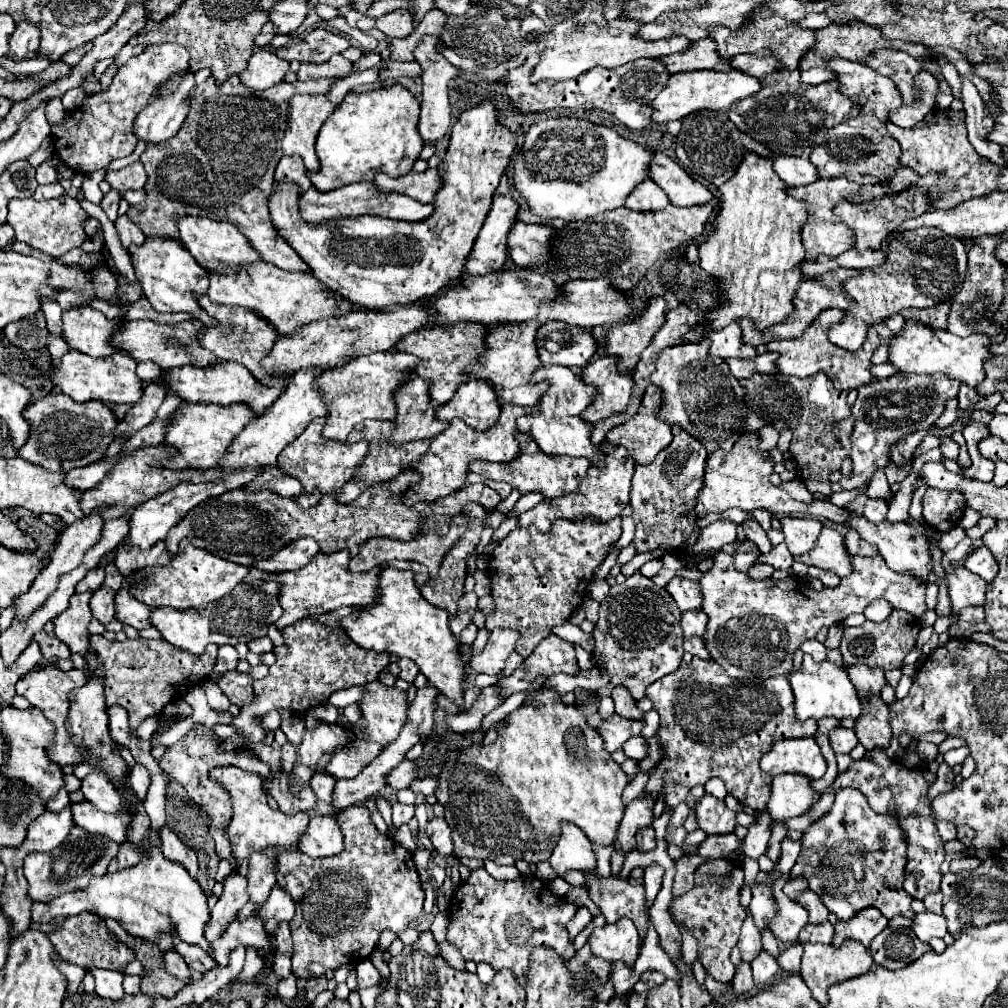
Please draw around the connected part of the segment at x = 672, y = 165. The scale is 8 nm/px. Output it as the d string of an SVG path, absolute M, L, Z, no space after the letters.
M661 152L653 158L649 178L665 190L673 206L703 206L713 200L713 192L707 186L693 180L675 160Z

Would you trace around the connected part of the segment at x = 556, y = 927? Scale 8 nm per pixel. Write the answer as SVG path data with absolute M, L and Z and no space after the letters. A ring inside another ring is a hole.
M479 868L475 872L471 872L469 880L463 882L459 886L459 890L455 892L455 896L451 898L449 904L449 926L447 926L447 942L453 944L465 960L473 960L473 962L487 962L491 964L497 972L499 970L511 970L515 974L515 980L519 986L527 988L529 978L527 978L527 970L529 970L529 952L537 946L545 946L545 948L553 948L561 958L571 958L575 956L573 950L573 942L569 942L565 924L575 916L577 906L565 900L555 898L541 880L529 880L529 876L525 880L513 880L513 882L499 882L495 878L491 878L485 868Z

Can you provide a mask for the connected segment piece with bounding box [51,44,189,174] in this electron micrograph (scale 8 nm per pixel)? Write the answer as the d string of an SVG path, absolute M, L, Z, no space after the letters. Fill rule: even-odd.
M157 44L145 48L139 56L119 68L109 92L97 92L87 98L79 110L69 112L61 126L51 126L57 154L69 168L83 174L107 168L113 160L129 156L137 144L137 138L133 136L133 120L137 114L153 100L155 94L165 90L165 84L169 88L169 82L175 82L175 76L179 78L187 72L189 52L183 46Z

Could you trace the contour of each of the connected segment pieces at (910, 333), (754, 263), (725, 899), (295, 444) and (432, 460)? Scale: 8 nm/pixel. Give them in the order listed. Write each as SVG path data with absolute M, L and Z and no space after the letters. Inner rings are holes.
M907 322L905 330L897 334L891 340L891 354L889 362L895 364L901 372L915 372L915 374L935 374L943 372L951 378L957 378L965 382L971 388L979 388L979 384L985 380L985 368L983 364L993 356L989 346L1001 344L1007 338L1007 330L1001 330L997 336L989 338L985 334L971 334L965 338L959 338L947 330L933 330L921 322Z
M745 152L737 172L723 186L719 186L719 192L721 212L715 218L715 230L709 232L707 240L699 246L699 260L701 268L717 282L721 294L717 302L721 304L715 304L715 308L705 312L701 324L705 330L721 330L731 322L749 318L755 320L763 330L769 326L769 322L771 326L787 322L795 310L793 296L801 282L801 276L797 276L797 264L801 264L805 258L801 228L807 222L807 202L787 194L787 184L773 170L773 158L763 158L755 152Z
M727 858L711 860L709 864L701 864L695 870L695 886L687 894L673 898L669 906L673 920L695 936L699 944L699 962L703 964L707 974L713 976L717 982L731 982L735 974L735 966L729 960L729 952L737 946L741 924L749 916L747 908L741 906L741 888L741 864L735 864Z
M327 418L313 420L309 424L309 428L305 428L305 432L301 436L297 436L277 458L277 468L281 468L289 476L301 480L303 488L307 490L305 494L297 496L297 502L303 508L315 506L313 494L331 494L331 492L337 492L343 484L347 484L353 478L353 474L359 470L361 462L365 460L365 456L369 452L367 440L347 444L347 442L333 442L333 440L323 438L321 430L325 428L325 422L327 422Z
M503 404L501 406L501 416L499 420L487 428L485 432L477 432L471 426L467 426L463 420L453 418L447 426L445 432L441 432L439 436L435 436L431 440L431 448L429 452L417 460L415 470L423 476L423 482L419 486L413 486L405 498L407 504L417 504L417 502L435 502L439 498L451 496L457 490L467 486L467 472L469 472L469 464L477 462L477 460L487 460L487 462L499 462L499 464L511 464L519 452L521 446L515 438L517 430L517 418L521 416L537 416L539 414L539 406L531 406L531 408L523 408L517 404Z

